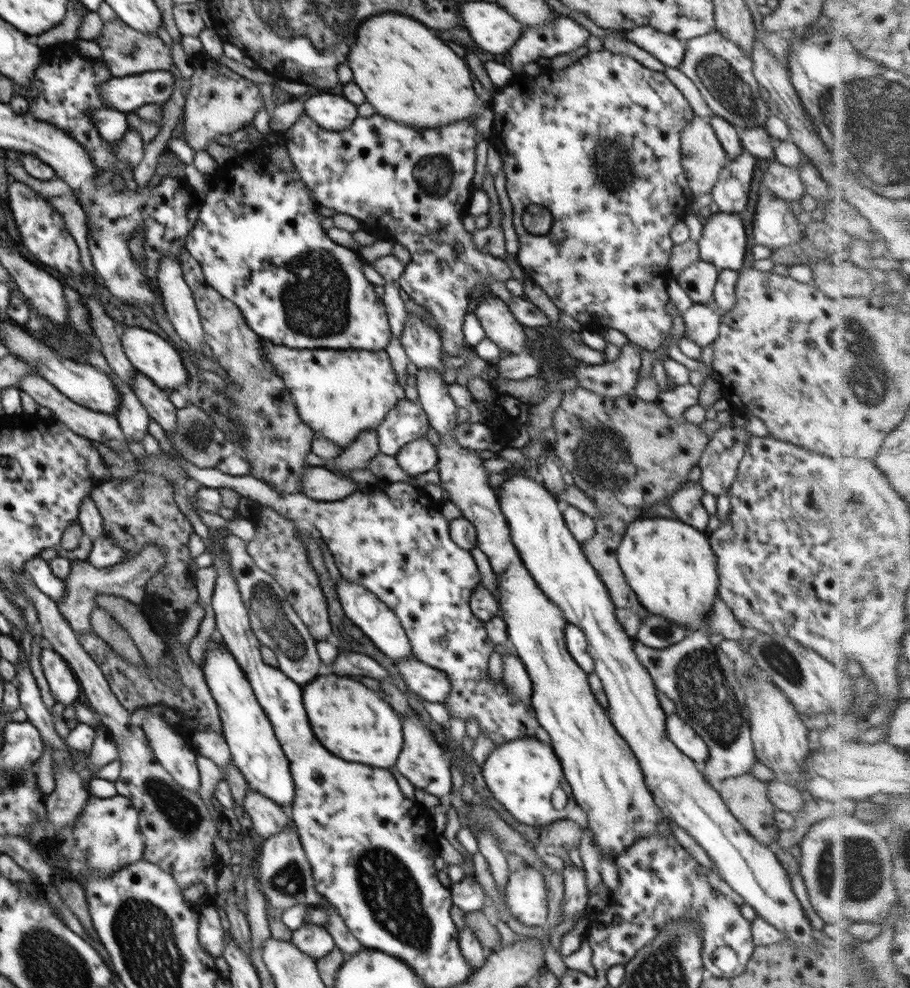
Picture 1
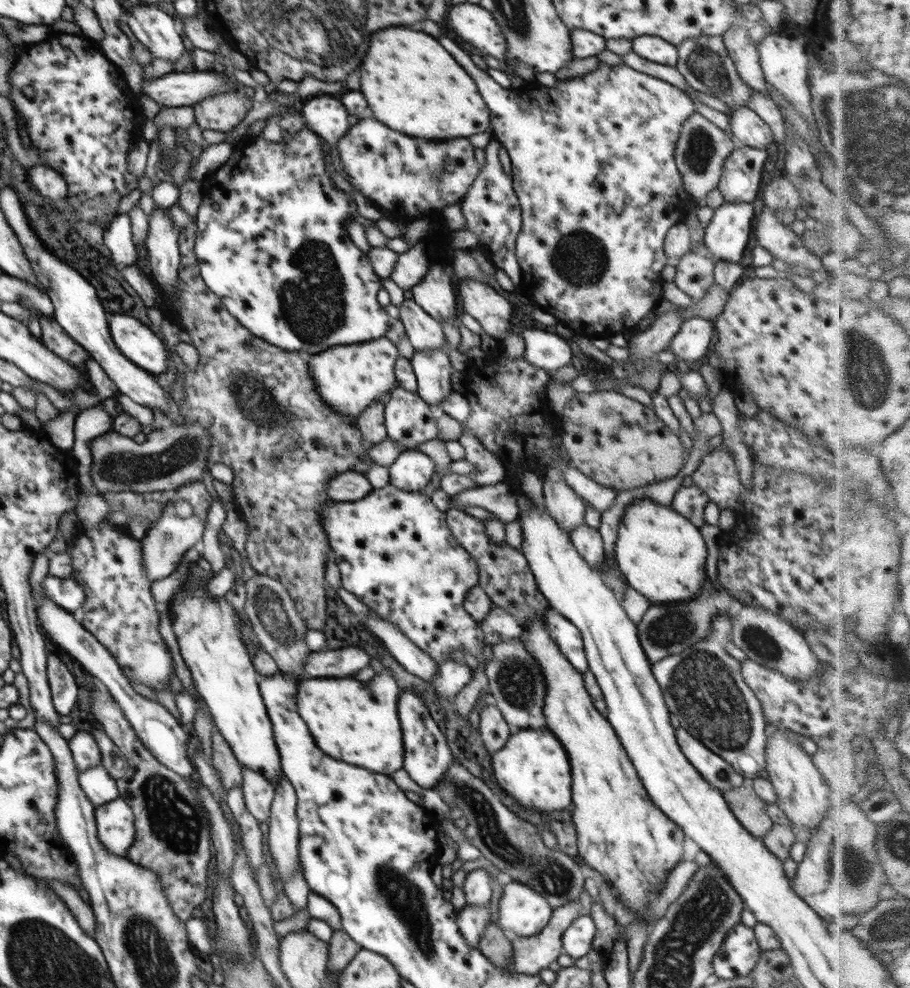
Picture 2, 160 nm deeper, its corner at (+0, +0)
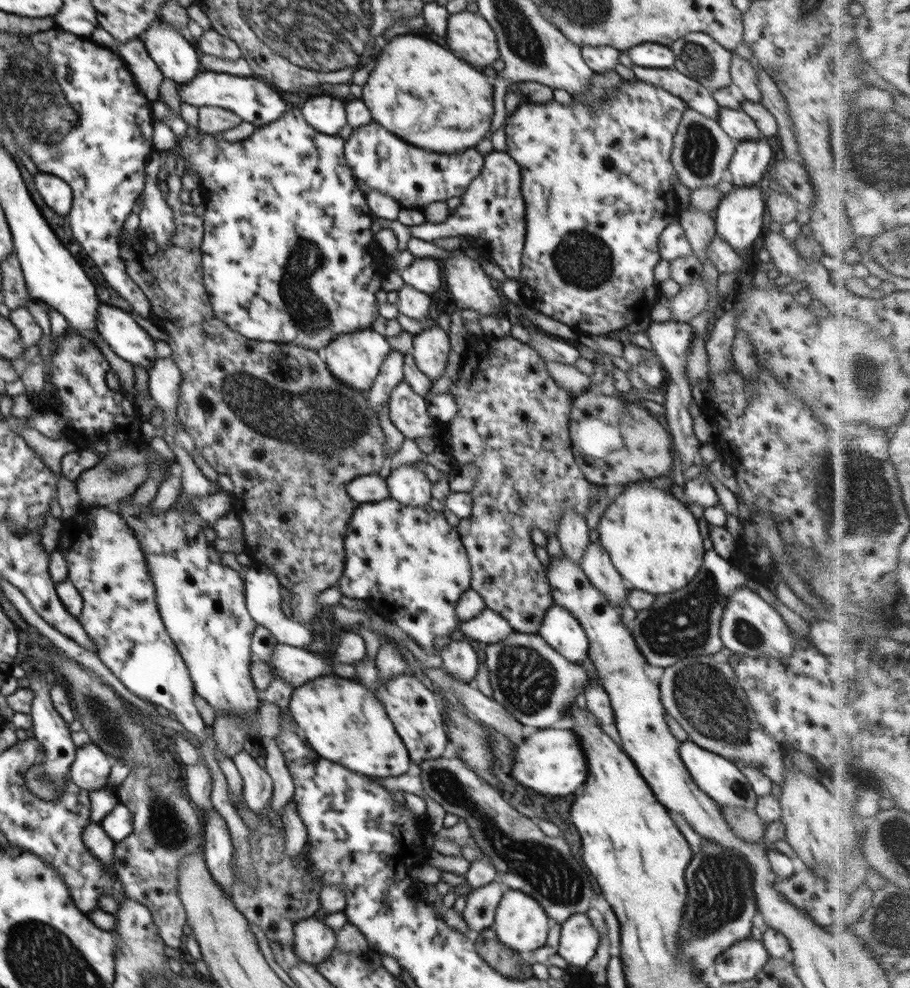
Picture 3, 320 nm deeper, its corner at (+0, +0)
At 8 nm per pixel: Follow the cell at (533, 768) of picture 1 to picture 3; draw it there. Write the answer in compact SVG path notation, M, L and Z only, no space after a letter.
M554 728L540 729L532 736L522 738L520 744L514 745L514 755L512 771L510 776L514 780L518 780L518 784L529 790L530 792L548 796L564 796L564 802L567 802L572 797L582 794L584 783L588 779L588 763L584 756L584 750L578 742L578 736L570 730L554 730Z

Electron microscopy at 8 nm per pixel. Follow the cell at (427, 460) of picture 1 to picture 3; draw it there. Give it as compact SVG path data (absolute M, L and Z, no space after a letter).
M414 463L404 464L385 478L389 496L406 507L428 507L431 499L431 482Z

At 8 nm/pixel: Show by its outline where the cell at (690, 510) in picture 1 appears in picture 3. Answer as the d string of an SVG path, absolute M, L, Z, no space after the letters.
M705 475L696 476L696 478L686 481L684 489L673 484L670 490L678 500L683 502L684 506L700 505L706 510L720 504L716 490Z

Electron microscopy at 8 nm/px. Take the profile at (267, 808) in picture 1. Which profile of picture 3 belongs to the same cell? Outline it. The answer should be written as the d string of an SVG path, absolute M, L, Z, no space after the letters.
M246 751L237 752L231 759L243 779L242 796L248 808L256 814L268 811L273 795L272 778Z

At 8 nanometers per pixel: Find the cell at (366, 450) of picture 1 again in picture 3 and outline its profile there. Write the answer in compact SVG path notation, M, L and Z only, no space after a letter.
M392 349L382 362L380 372L372 386L367 390L367 397L371 409L378 417L383 404L389 400L394 387L404 379L403 365L405 356L398 350Z

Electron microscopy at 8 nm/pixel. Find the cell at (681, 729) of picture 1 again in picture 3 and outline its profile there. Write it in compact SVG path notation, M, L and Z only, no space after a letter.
M690 740L679 744L679 754L694 783L721 807L731 806L732 808L747 808L748 810L755 808L758 796L752 790L746 776L738 770L732 760L706 751Z

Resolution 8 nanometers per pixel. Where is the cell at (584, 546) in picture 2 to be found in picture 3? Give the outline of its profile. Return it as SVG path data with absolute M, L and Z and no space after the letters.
M599 540L596 543L589 541L580 568L606 600L622 610L620 606L626 604L630 590L624 585L621 574L614 568L609 554Z

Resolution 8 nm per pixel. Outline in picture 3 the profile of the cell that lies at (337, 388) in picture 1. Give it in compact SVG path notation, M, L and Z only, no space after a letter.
M370 328L338 335L320 353L334 379L338 379L343 385L348 385L351 389L367 392L378 376L382 362L386 360L390 351L390 344L381 329Z

